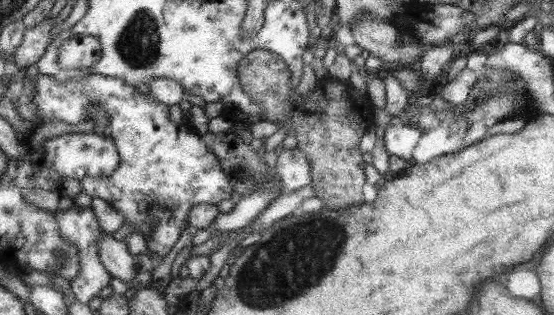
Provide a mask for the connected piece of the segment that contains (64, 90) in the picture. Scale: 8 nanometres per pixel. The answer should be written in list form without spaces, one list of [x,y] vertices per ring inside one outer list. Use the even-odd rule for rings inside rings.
[[[88,73],[80,77],[75,77],[75,79],[71,79],[69,82],[59,82],[59,80],[55,79],[55,76],[39,74],[39,76],[35,76],[35,96],[31,98],[31,102],[35,104],[38,110],[37,118],[39,120],[36,122],[37,126],[41,123],[51,123],[51,121],[59,121],[69,125],[83,124],[89,120],[88,111],[91,108],[100,108],[100,111],[103,111],[105,116],[108,116],[108,123],[111,130],[109,135],[116,145],[119,160],[118,166],[113,170],[111,175],[106,177],[105,185],[89,185],[89,191],[85,189],[85,185],[81,185],[81,192],[87,193],[87,195],[90,195],[92,198],[99,197],[99,199],[103,199],[103,201],[108,203],[117,213],[121,213],[121,215],[125,217],[123,225],[129,225],[129,227],[133,229],[133,232],[139,231],[139,233],[142,233],[145,241],[147,241],[146,249],[148,249],[149,252],[156,253],[157,256],[164,257],[170,251],[172,245],[179,239],[181,231],[185,229],[189,210],[191,210],[193,206],[196,206],[197,204],[217,205],[217,203],[223,201],[223,199],[234,198],[232,184],[229,183],[228,176],[225,175],[223,168],[219,167],[220,160],[217,159],[217,156],[213,154],[213,152],[209,151],[207,146],[201,143],[201,139],[197,139],[195,133],[191,133],[191,131],[194,130],[193,126],[189,122],[182,122],[179,126],[173,125],[173,123],[167,119],[167,105],[158,103],[148,94],[137,92],[133,86],[129,86],[128,83],[125,83],[125,80],[122,77],[114,78],[97,73]]]

